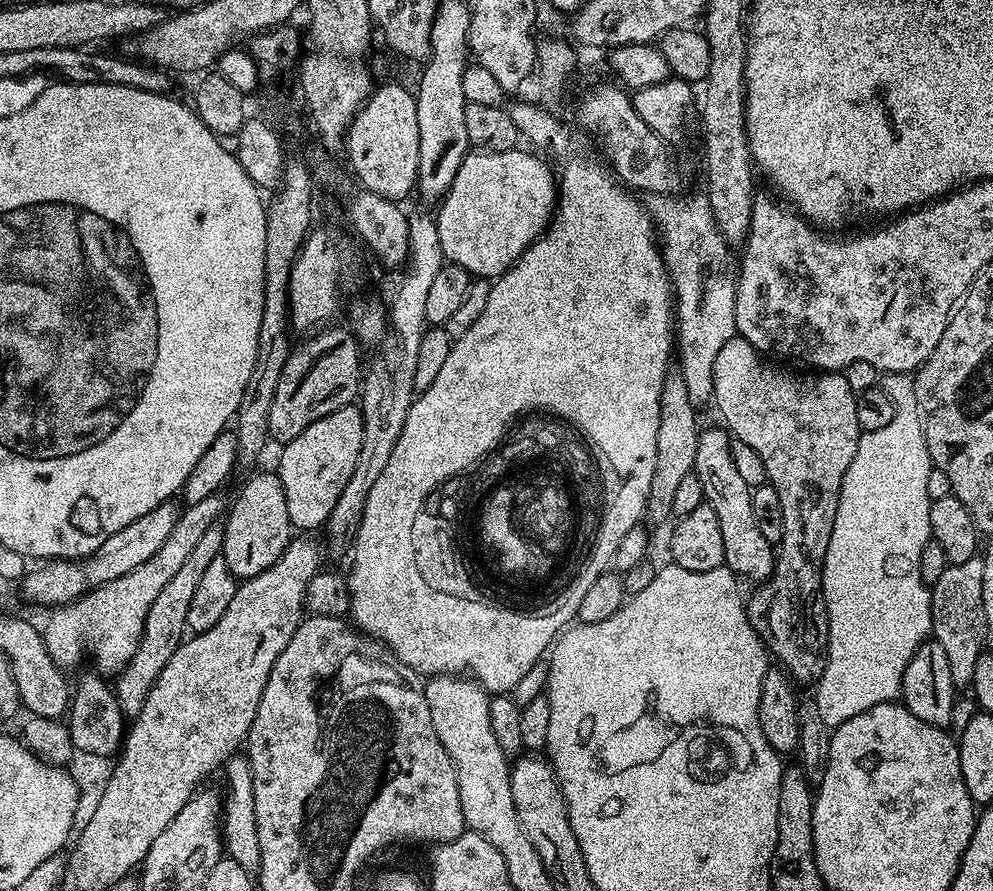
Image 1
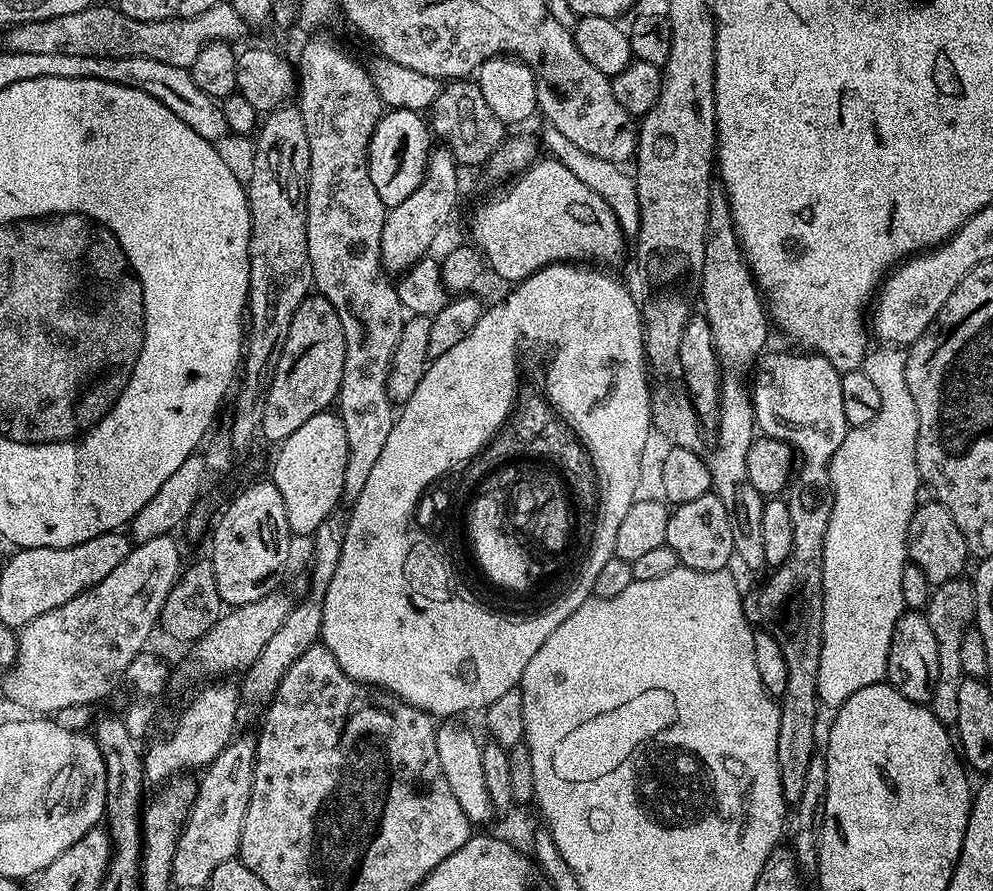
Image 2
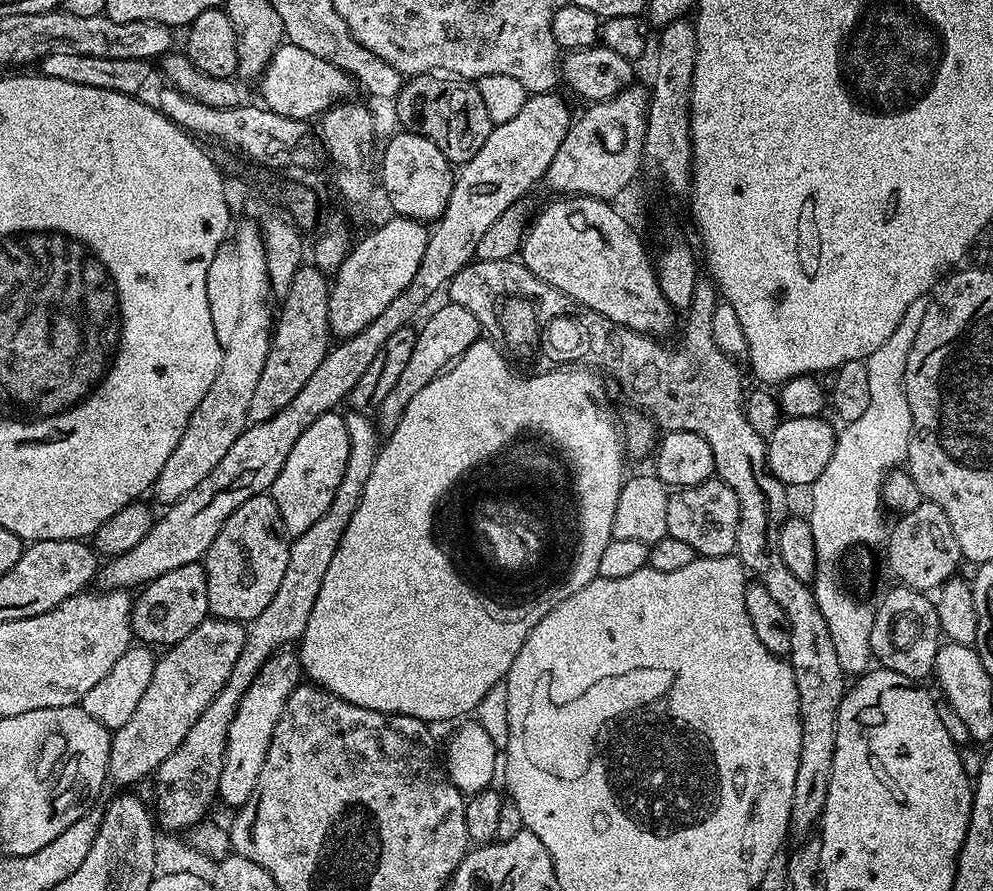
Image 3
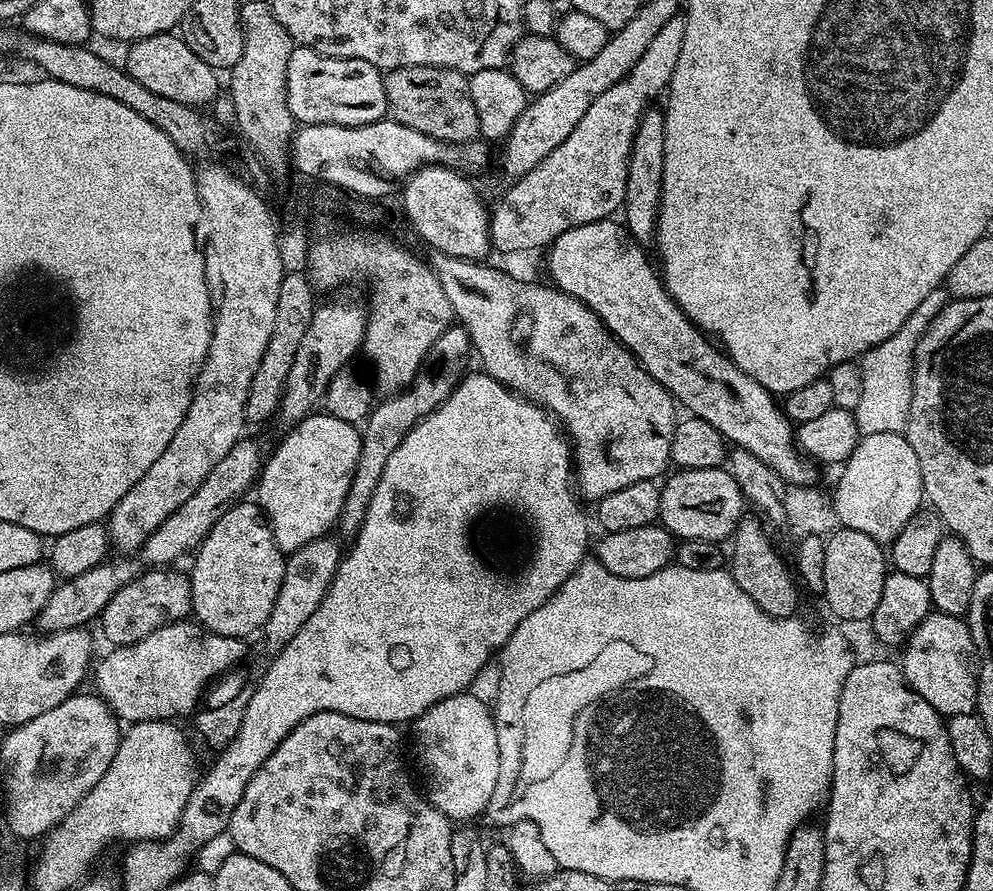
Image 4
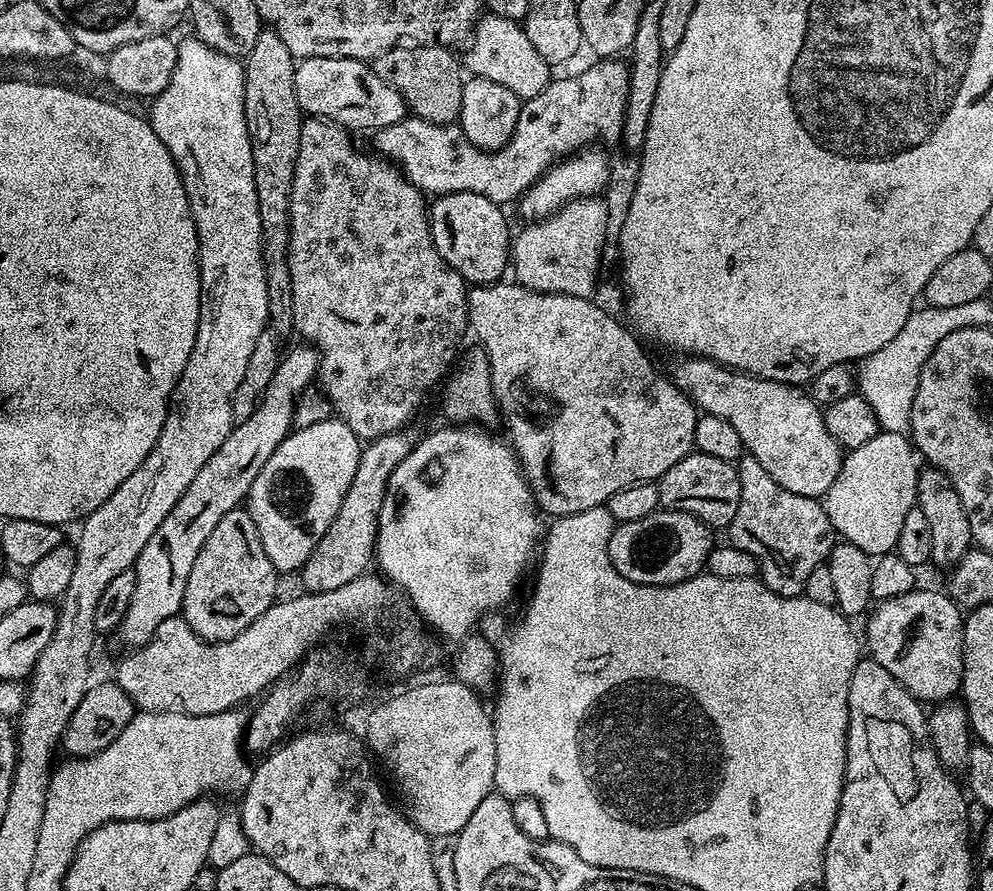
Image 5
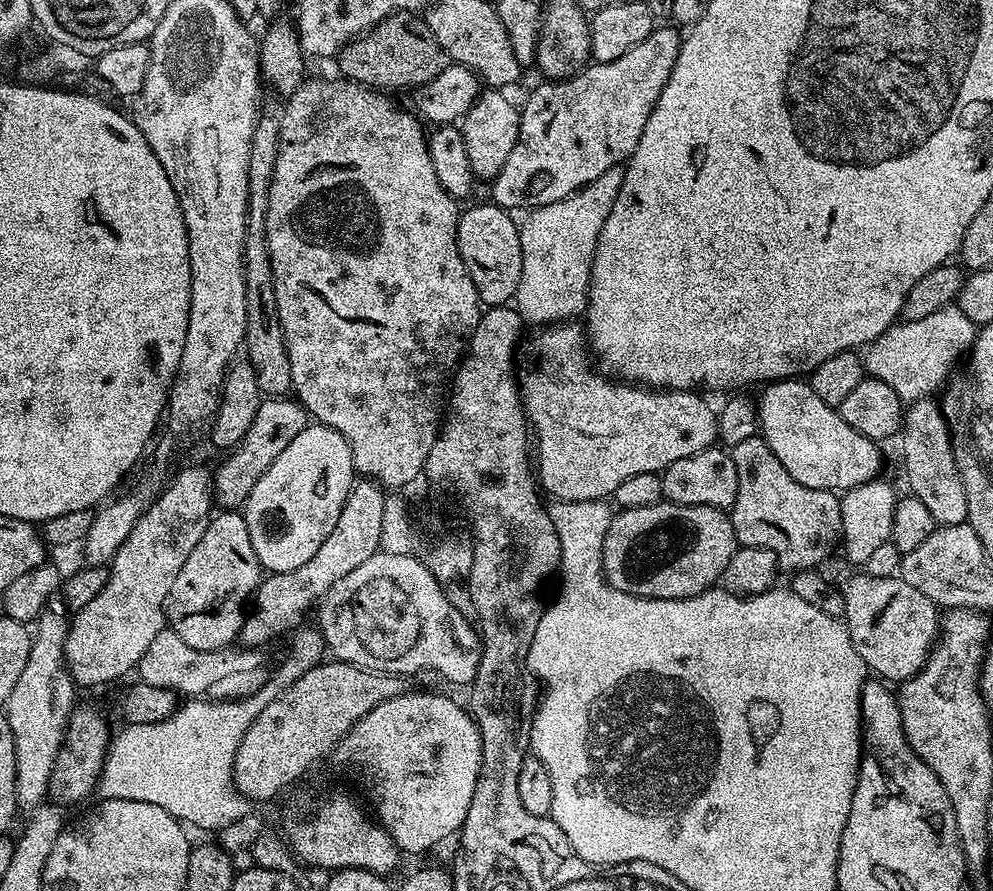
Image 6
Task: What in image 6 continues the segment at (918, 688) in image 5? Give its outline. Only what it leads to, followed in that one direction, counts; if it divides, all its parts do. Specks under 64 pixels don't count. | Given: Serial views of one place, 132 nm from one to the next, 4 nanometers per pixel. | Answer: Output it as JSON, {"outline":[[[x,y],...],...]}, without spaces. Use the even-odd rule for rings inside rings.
{"outline":[[[856,574],[843,585],[842,591],[846,598],[842,620],[866,667],[884,682],[903,682],[916,676],[938,639],[941,617],[936,604],[899,575],[874,578]]]}

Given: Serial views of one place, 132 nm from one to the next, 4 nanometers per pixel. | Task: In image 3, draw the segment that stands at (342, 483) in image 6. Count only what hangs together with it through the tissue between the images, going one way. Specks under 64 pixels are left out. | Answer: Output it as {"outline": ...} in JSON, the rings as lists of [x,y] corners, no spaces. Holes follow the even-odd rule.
{"outline":[[[336,410],[310,422],[298,442],[294,442],[290,458],[286,458],[270,489],[289,537],[301,536],[318,522],[318,518],[322,518],[322,514],[326,514],[330,502],[334,502],[334,490],[338,490],[338,482],[342,482],[342,474],[346,474],[346,458],[350,458],[350,438],[346,434],[344,416]]]}

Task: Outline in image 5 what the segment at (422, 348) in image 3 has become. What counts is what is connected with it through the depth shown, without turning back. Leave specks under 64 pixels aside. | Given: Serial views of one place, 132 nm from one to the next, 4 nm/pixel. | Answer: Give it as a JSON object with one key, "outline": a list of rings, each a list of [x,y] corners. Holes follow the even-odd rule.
{"outline":[[[407,427],[398,432],[382,434],[361,447],[358,470],[354,470],[350,490],[346,490],[346,498],[342,498],[342,506],[335,522],[330,530],[326,530],[326,534],[322,534],[318,546],[314,546],[310,558],[299,569],[298,577],[308,587],[305,589],[309,593],[338,590],[338,586],[346,586],[346,582],[354,582],[354,578],[369,571],[368,563],[373,563],[376,551],[378,514],[382,510],[382,498],[386,498],[390,474],[394,474],[398,462],[402,462],[402,458],[406,458],[406,454],[410,454],[416,445],[418,436],[412,431],[411,427]]]}

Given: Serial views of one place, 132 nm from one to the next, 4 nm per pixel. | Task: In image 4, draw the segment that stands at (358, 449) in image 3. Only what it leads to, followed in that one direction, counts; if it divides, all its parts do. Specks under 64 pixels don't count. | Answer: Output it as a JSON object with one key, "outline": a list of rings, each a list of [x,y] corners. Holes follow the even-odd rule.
{"outline":[[[325,534],[317,540],[306,542],[298,551],[291,553],[284,561],[282,586],[278,586],[278,598],[274,598],[274,610],[270,610],[270,618],[266,618],[262,629],[264,644],[269,648],[269,653],[280,652],[302,626],[310,619],[310,614],[318,610],[326,590],[340,564],[342,547],[332,534]]]}

